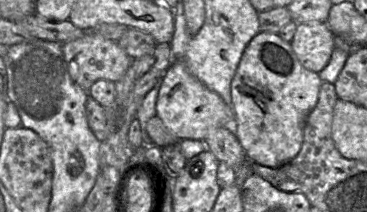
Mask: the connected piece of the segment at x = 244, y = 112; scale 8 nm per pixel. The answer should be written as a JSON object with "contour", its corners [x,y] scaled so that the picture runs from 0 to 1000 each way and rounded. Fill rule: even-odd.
{"contour":[[[708,146],[670,217],[629,382],[638,627],[673,750],[717,783],[755,792],[790,764],[817,712],[826,604],[839,538],[861,500],[877,382],[866,344],[828,321],[793,226],[757,160]]]}

